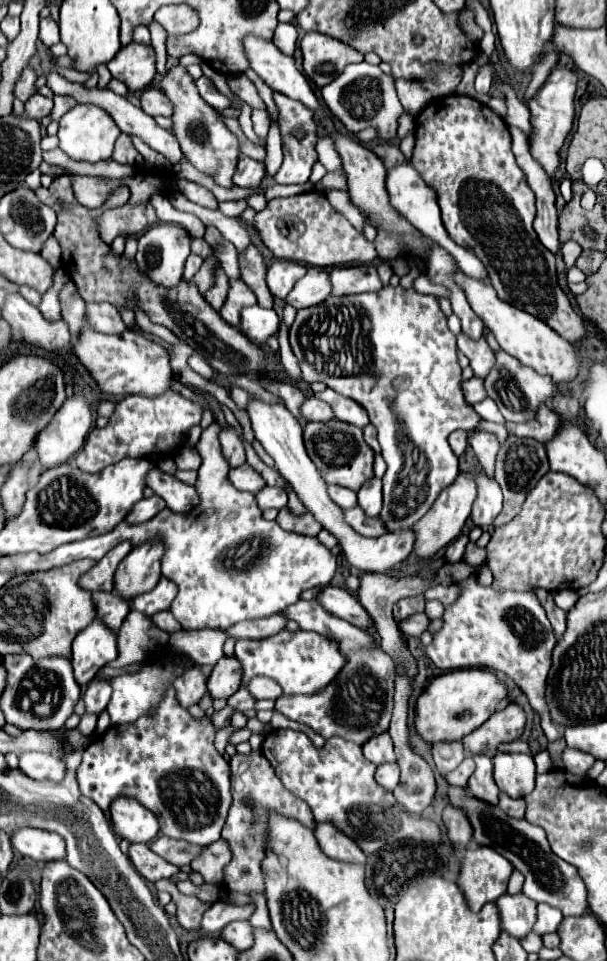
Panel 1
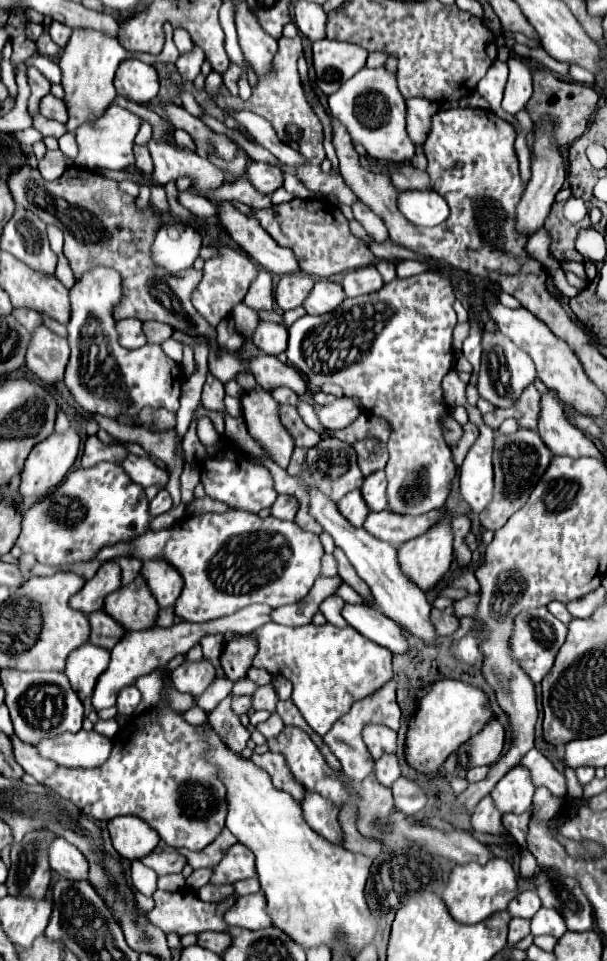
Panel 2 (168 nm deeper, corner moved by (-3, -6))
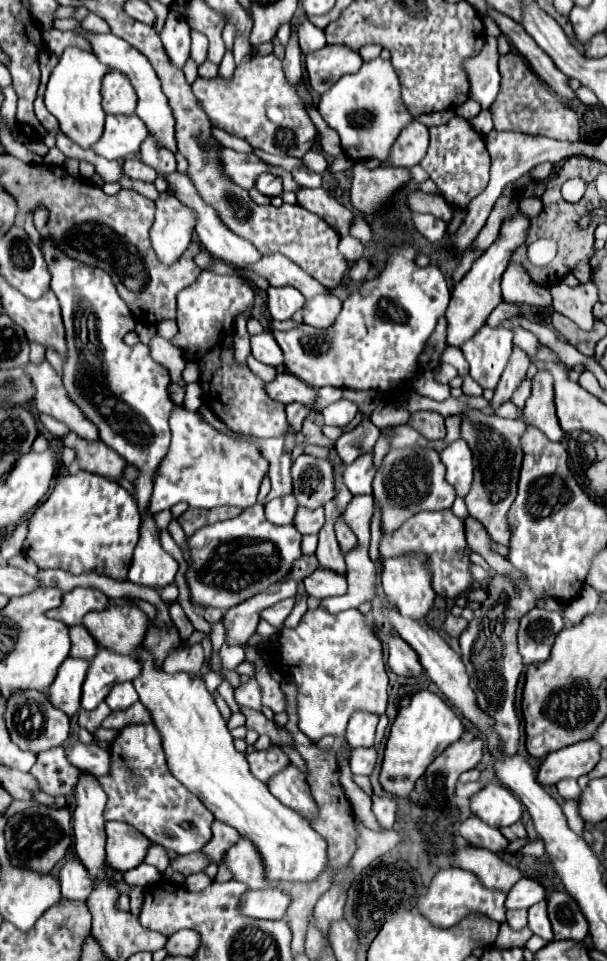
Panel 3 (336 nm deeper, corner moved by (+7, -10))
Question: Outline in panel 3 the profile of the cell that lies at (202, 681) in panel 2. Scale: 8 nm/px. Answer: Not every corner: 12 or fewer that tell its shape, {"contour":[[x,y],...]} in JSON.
{"contour":[[200,644],[182,648],[164,660],[164,672],[196,676],[204,666]]}

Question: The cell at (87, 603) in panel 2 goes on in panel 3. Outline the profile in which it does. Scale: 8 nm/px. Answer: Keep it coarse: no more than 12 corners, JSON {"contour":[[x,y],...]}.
{"contour":[[74,588],[48,616],[76,626],[108,606],[98,588]]}

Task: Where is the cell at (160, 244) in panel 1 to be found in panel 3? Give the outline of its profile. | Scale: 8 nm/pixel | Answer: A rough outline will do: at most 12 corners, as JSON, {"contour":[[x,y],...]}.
{"contour":[[170,192],[156,200],[152,248],[174,264],[194,234],[192,212]]}

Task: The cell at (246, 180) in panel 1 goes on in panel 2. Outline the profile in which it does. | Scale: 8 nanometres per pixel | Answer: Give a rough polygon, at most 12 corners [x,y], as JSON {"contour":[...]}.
{"contour":[[266,162],[248,166],[248,180],[262,194],[284,184],[282,172]]}

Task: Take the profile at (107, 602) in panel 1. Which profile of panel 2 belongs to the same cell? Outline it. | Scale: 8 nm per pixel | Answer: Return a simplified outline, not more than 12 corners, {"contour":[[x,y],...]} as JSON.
{"contour":[[102,610],[88,614],[94,646],[112,650],[122,626]]}

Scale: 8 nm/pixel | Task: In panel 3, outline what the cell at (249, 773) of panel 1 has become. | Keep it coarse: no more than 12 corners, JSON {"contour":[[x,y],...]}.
{"contour":[[282,748],[254,750],[246,758],[252,774],[268,782],[290,764]]}

